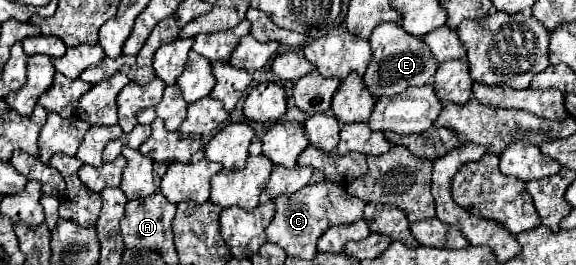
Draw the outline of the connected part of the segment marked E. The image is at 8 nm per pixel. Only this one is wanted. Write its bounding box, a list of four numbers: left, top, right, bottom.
[362,22,438,100]

